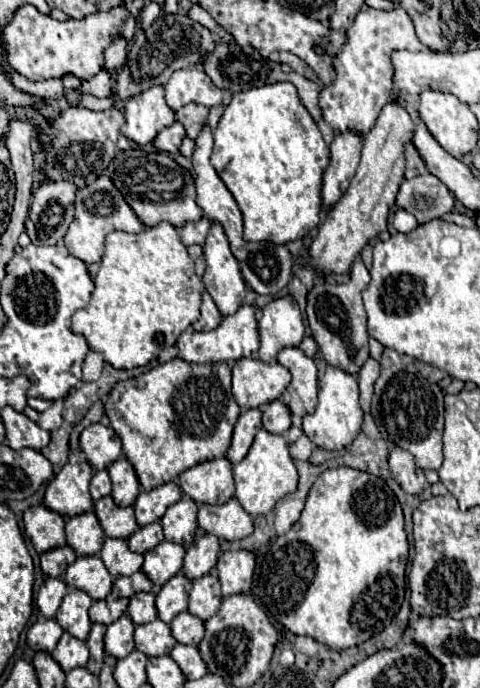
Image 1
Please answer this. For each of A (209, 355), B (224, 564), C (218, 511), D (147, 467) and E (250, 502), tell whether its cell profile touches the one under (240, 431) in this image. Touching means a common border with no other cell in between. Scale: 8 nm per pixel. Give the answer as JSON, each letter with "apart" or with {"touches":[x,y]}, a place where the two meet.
{"A":"apart","B":"apart","C":"apart","D":{"touches":[232,433]},"E":{"touches":[248,449]}}

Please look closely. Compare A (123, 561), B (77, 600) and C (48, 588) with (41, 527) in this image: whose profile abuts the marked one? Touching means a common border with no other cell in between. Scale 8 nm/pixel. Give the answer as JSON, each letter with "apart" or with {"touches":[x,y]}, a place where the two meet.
{"A":"apart","B":"apart","C":"apart"}

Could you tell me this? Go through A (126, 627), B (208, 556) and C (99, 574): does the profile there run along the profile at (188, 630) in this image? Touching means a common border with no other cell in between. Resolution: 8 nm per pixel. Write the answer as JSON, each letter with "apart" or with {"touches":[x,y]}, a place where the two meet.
{"A":"apart","B":"apart","C":"apart"}

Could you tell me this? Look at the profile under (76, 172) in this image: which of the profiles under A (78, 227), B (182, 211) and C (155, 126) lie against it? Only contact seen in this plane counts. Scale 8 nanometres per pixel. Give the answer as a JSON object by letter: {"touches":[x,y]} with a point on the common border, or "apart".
{"A":{"touches":[90,182]},"B":{"touches":[111,162]},"C":{"touches":[124,121]}}

